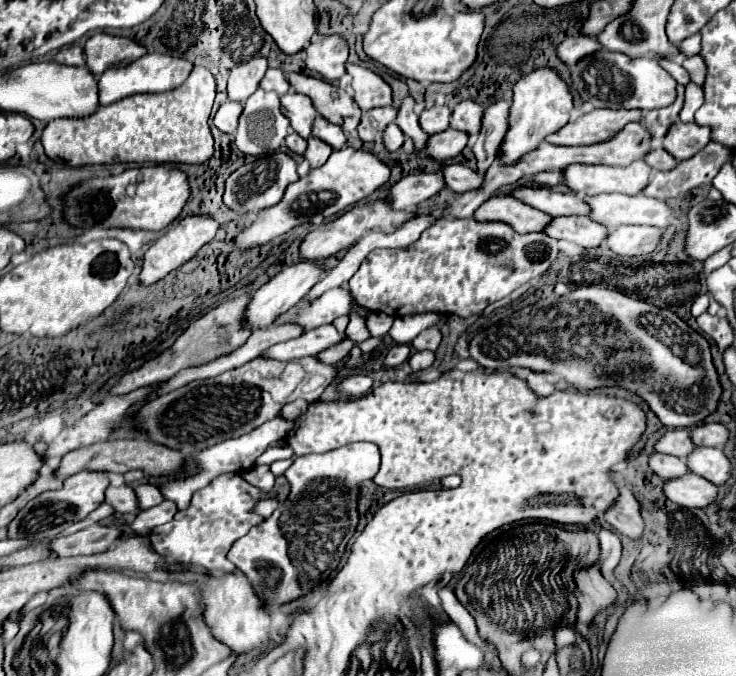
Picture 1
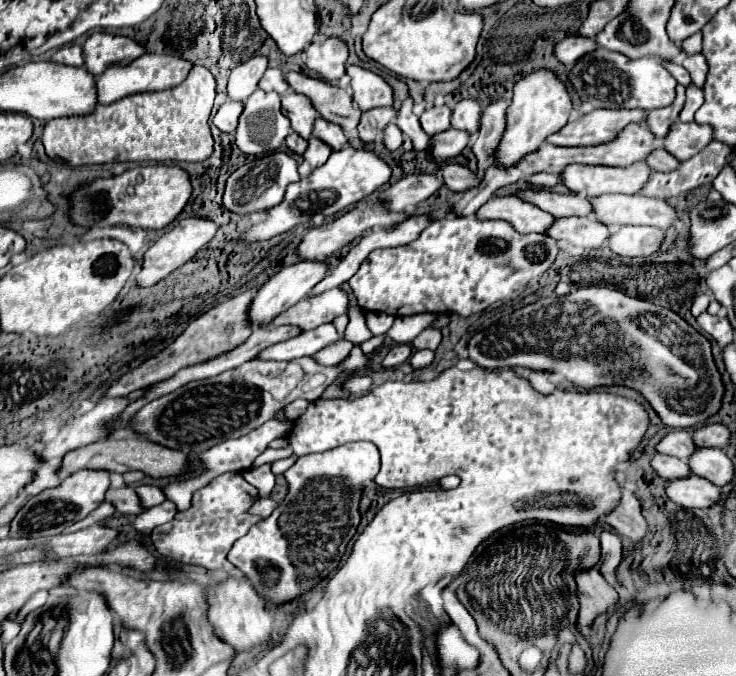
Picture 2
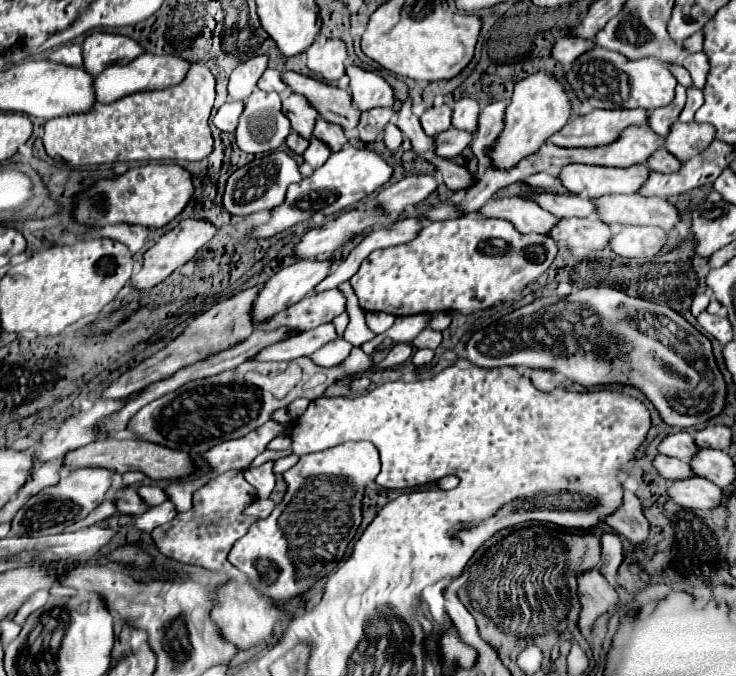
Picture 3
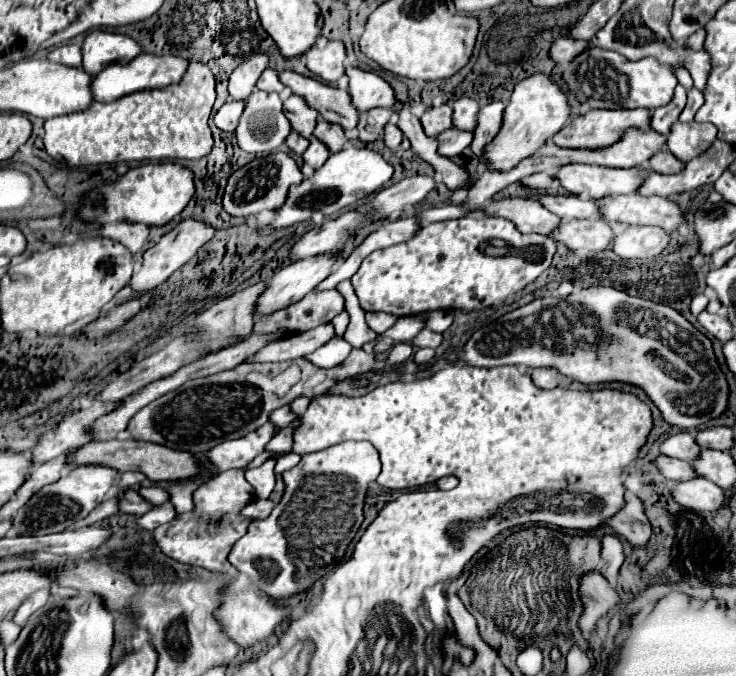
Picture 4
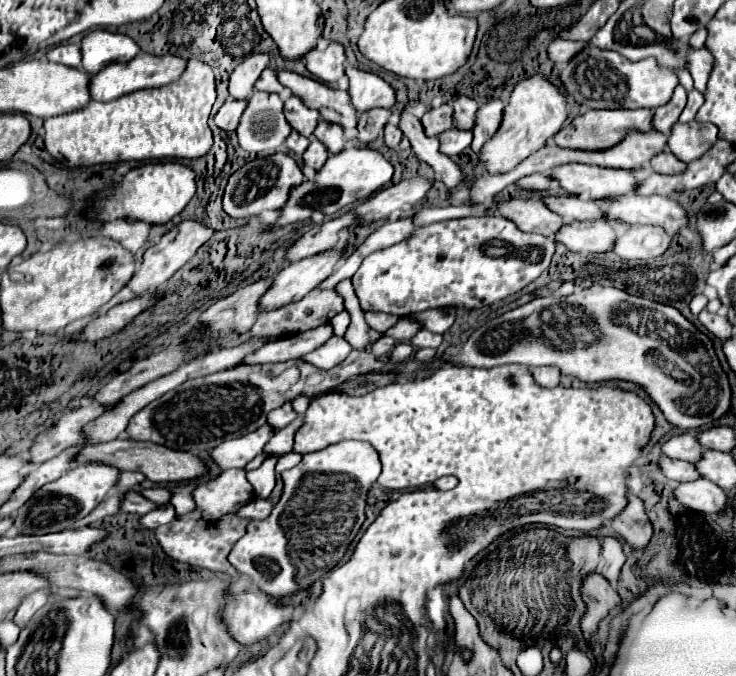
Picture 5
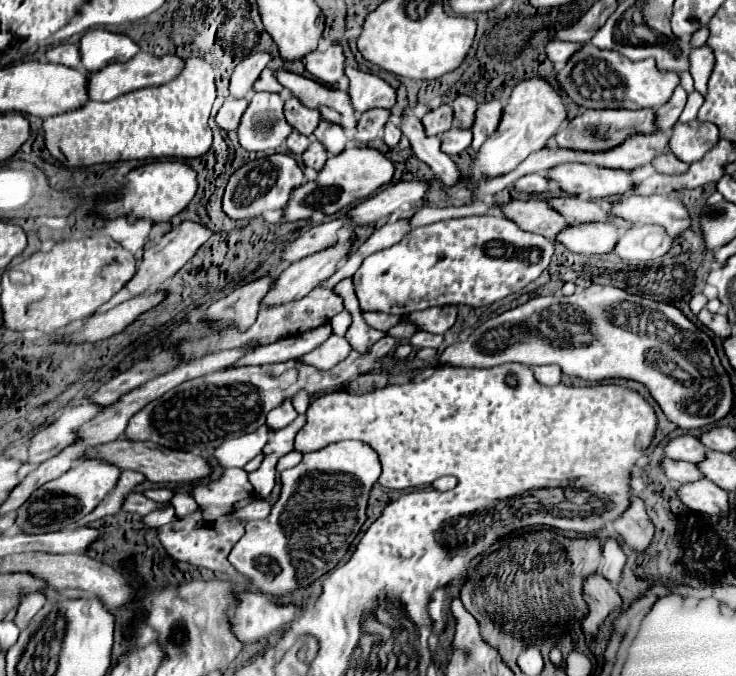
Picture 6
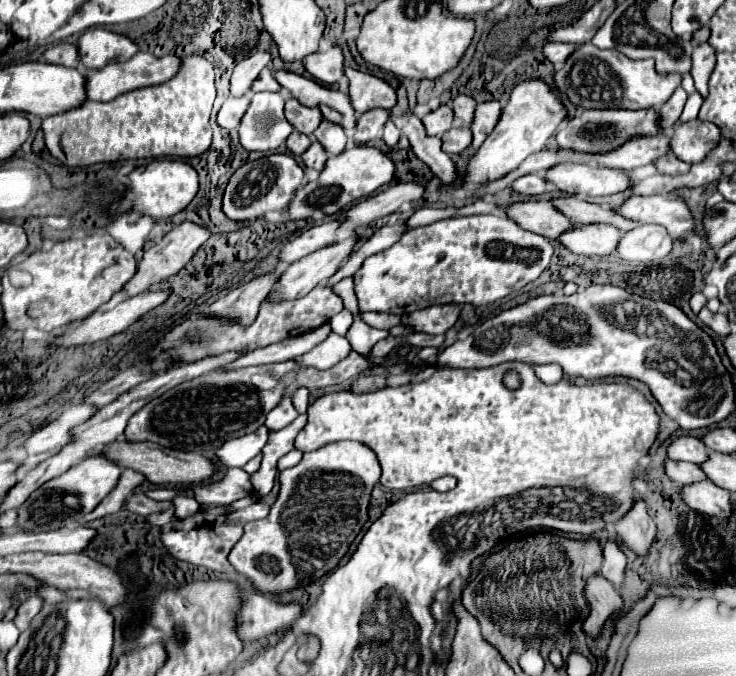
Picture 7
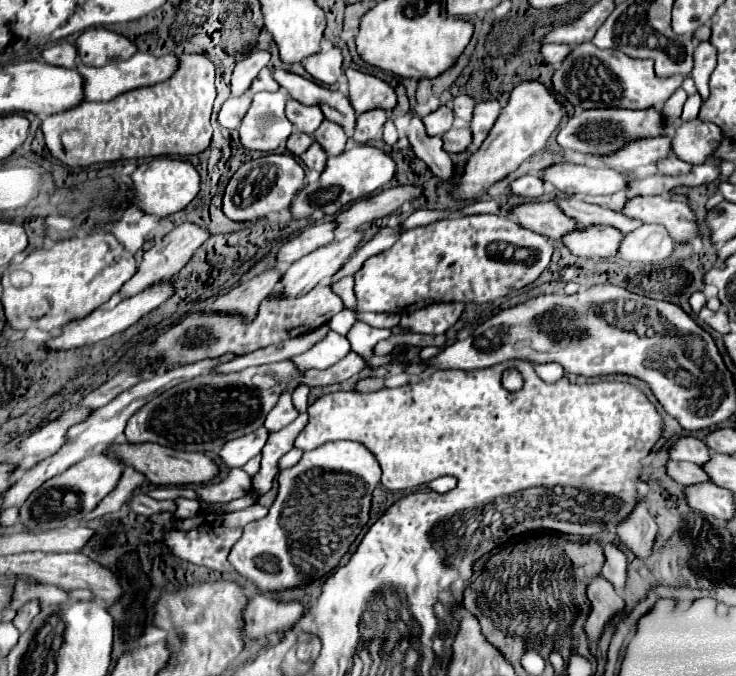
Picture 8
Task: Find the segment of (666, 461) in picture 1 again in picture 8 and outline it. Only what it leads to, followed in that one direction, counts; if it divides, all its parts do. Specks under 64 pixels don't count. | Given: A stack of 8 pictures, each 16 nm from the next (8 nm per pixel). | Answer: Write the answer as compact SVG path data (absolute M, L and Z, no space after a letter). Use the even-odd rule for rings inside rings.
M668 460L666 472L668 472L668 476L670 476L674 482L678 482L678 484L682 484L682 486L690 486L690 484L708 480L706 472L704 472L700 466L688 464L688 462L674 462L674 460Z

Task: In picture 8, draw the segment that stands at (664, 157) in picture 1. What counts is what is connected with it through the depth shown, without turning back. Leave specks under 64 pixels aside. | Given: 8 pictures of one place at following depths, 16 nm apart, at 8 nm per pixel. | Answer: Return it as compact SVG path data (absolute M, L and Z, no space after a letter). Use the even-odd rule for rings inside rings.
M670 154L666 160L662 158L660 162L656 162L656 168L660 174L670 174L670 176L678 176L678 174L686 174L692 166L682 162L680 158L676 158L674 154Z

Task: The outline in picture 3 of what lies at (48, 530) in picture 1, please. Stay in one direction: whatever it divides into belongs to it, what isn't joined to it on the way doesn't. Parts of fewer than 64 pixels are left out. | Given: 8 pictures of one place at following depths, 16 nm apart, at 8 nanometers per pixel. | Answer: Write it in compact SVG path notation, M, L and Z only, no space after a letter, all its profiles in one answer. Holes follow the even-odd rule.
M80 468L64 476L56 486L44 488L40 494L32 496L24 508L12 520L12 536L48 536L60 534L64 528L72 526L74 522L86 518L98 504L102 504L106 492L110 490L110 470L102 468Z

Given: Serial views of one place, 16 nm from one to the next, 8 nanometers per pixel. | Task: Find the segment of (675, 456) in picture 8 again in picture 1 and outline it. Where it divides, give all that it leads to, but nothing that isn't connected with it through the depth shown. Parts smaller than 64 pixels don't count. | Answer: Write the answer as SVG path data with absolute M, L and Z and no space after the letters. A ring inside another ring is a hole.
M674 428L674 430L664 432L664 434L658 438L658 442L654 444L654 450L656 450L656 452L670 454L670 456L684 458L684 456L692 450L692 440L690 440L688 430L686 430L686 428Z

